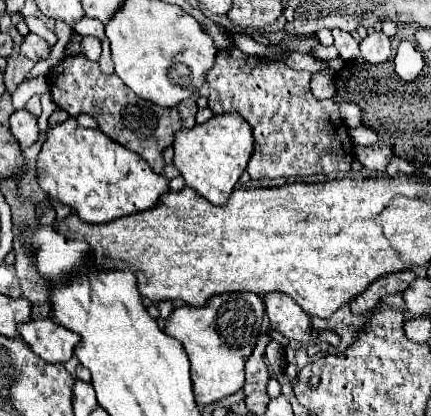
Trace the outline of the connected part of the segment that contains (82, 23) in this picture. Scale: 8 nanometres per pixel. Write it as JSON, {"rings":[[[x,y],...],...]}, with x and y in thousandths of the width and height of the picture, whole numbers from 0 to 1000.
{"rings":[[[204,41],[186,46],[186,50],[172,60],[172,70],[176,70],[186,84],[213,84],[213,89],[223,89],[223,94],[232,94],[232,99],[246,94],[246,84],[241,84],[241,55],[218,50],[218,46],[204,46]]]}

